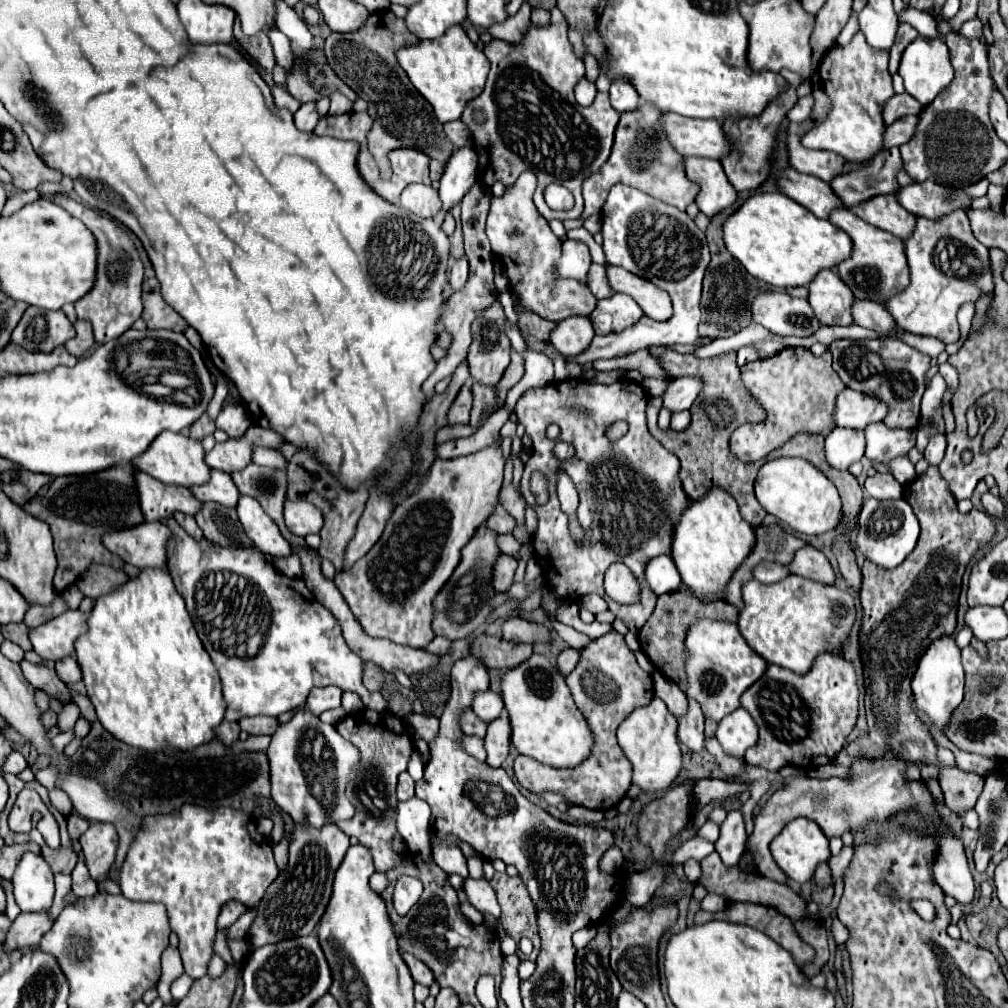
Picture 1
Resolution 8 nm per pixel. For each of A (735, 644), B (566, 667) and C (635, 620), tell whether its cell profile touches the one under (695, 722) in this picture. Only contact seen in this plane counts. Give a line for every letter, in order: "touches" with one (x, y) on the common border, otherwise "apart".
A: touches (699, 705)
B: apart
C: apart

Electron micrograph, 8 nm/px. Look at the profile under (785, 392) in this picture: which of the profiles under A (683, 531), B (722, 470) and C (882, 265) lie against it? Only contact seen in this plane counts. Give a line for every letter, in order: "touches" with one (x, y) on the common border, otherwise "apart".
A: apart
B: touches (747, 422)
C: apart

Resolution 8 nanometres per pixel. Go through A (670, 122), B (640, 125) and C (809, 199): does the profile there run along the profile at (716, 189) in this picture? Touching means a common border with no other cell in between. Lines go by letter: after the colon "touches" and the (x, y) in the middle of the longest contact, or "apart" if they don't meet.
A: touches (703, 157)
B: touches (691, 179)
C: apart

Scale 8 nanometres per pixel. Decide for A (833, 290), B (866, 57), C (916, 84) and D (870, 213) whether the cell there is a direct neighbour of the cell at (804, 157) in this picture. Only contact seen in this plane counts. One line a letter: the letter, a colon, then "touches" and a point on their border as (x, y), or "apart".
A: apart
B: touches (820, 149)
C: apart
D: apart

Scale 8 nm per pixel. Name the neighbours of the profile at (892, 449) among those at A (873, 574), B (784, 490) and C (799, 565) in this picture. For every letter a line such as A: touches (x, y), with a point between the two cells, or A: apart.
A: apart
B: apart
C: apart

